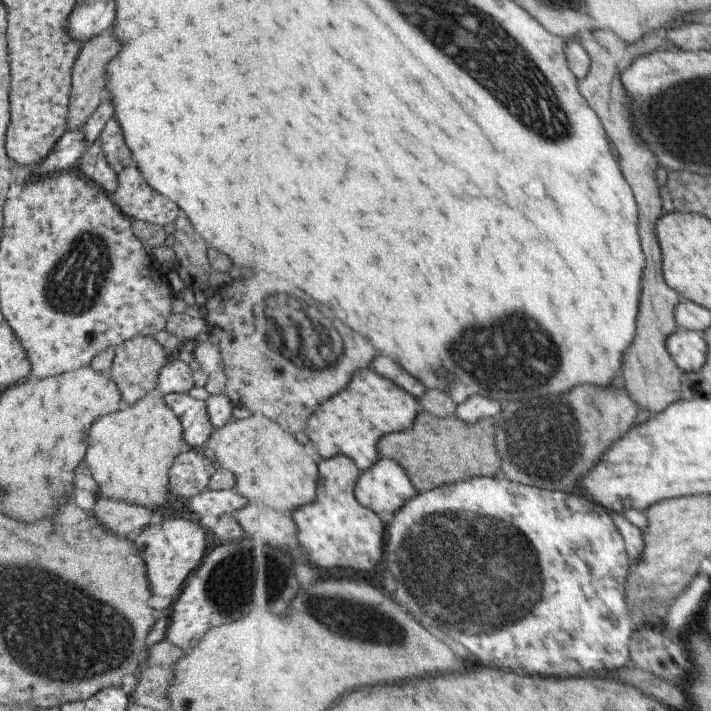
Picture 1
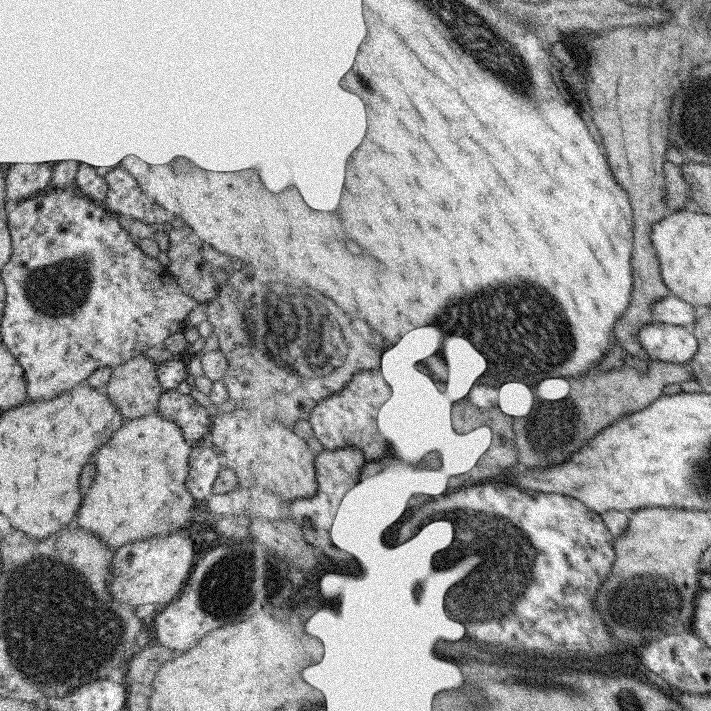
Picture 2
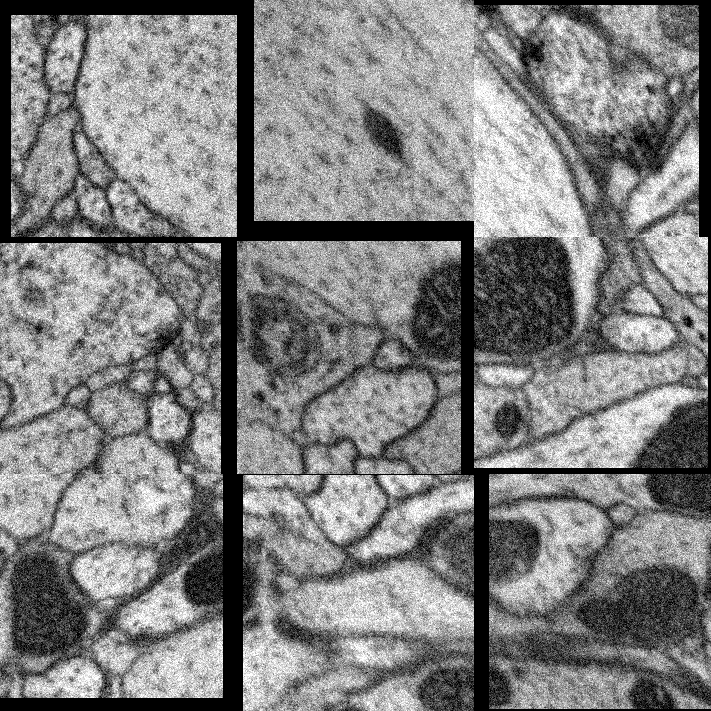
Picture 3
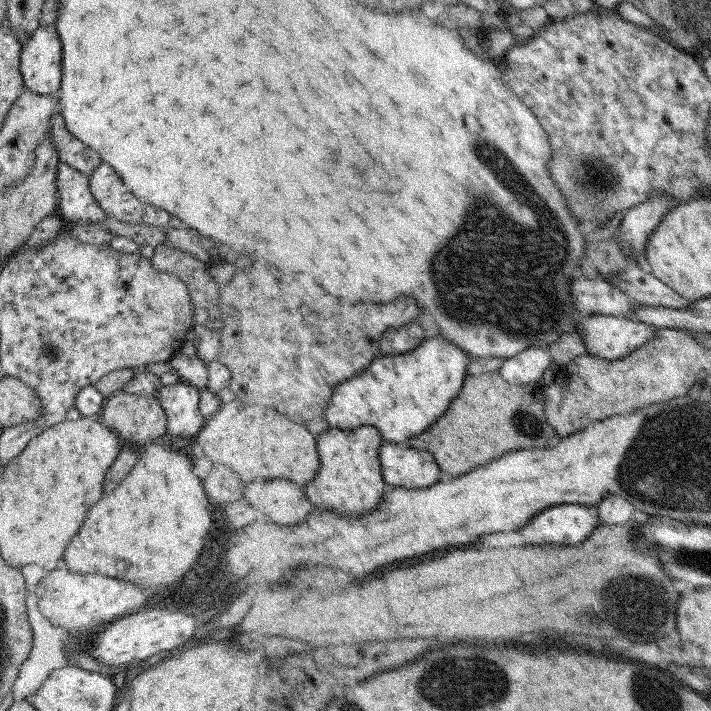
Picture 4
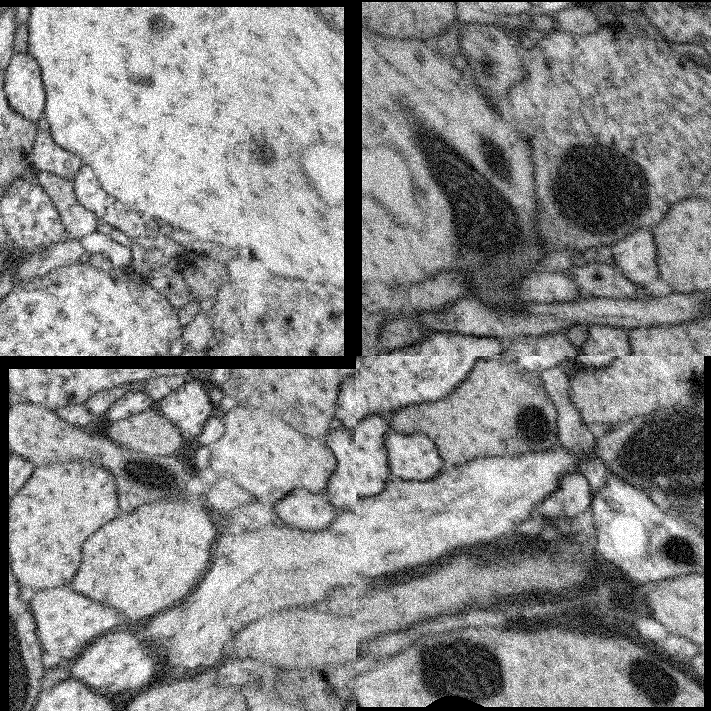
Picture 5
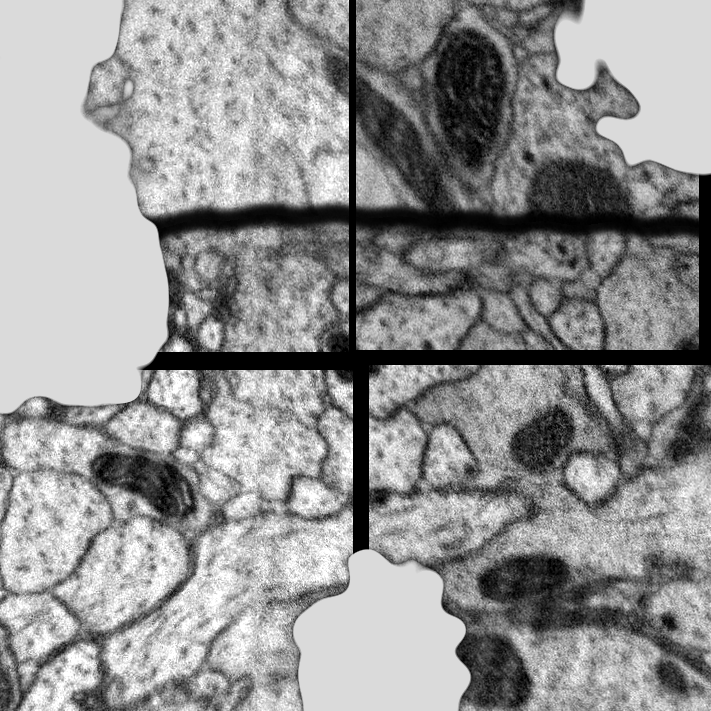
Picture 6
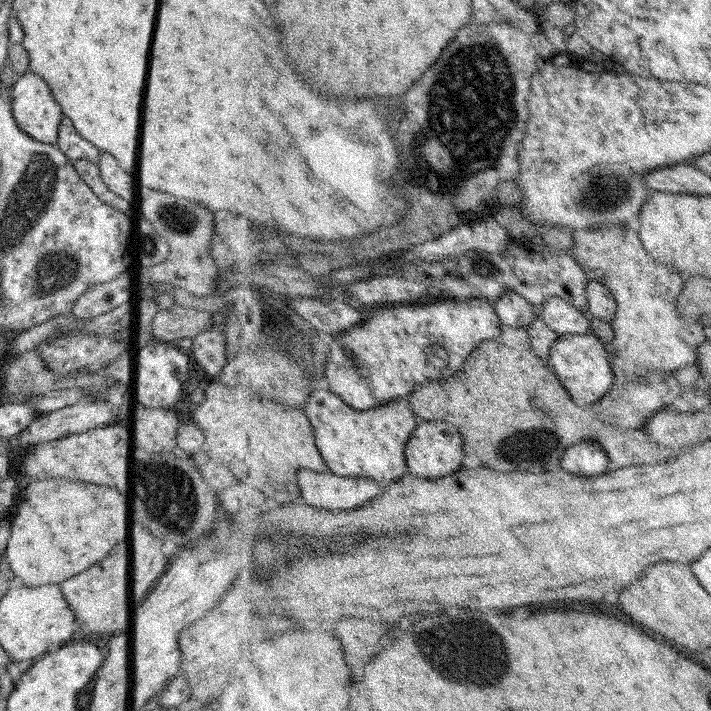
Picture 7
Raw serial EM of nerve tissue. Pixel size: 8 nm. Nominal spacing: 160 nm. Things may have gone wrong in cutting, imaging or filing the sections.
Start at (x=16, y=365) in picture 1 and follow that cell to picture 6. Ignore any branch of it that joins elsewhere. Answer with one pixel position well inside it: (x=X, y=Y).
(x=136, y=483)

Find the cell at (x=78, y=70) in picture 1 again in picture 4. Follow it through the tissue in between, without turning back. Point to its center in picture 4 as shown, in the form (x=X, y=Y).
(x=15, y=212)

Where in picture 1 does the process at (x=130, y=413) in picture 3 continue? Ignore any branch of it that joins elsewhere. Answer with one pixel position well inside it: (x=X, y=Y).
(x=135, y=366)

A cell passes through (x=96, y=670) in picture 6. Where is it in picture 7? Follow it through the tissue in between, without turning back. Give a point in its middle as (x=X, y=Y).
(x=43, y=710)

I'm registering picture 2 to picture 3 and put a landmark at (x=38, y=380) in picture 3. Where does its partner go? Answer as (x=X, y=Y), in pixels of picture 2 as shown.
(x=54, y=375)

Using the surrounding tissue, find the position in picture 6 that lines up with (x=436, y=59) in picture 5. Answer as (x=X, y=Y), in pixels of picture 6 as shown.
(x=418, y=64)

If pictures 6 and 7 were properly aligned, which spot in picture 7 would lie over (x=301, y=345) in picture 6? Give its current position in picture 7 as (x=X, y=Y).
(x=295, y=364)

